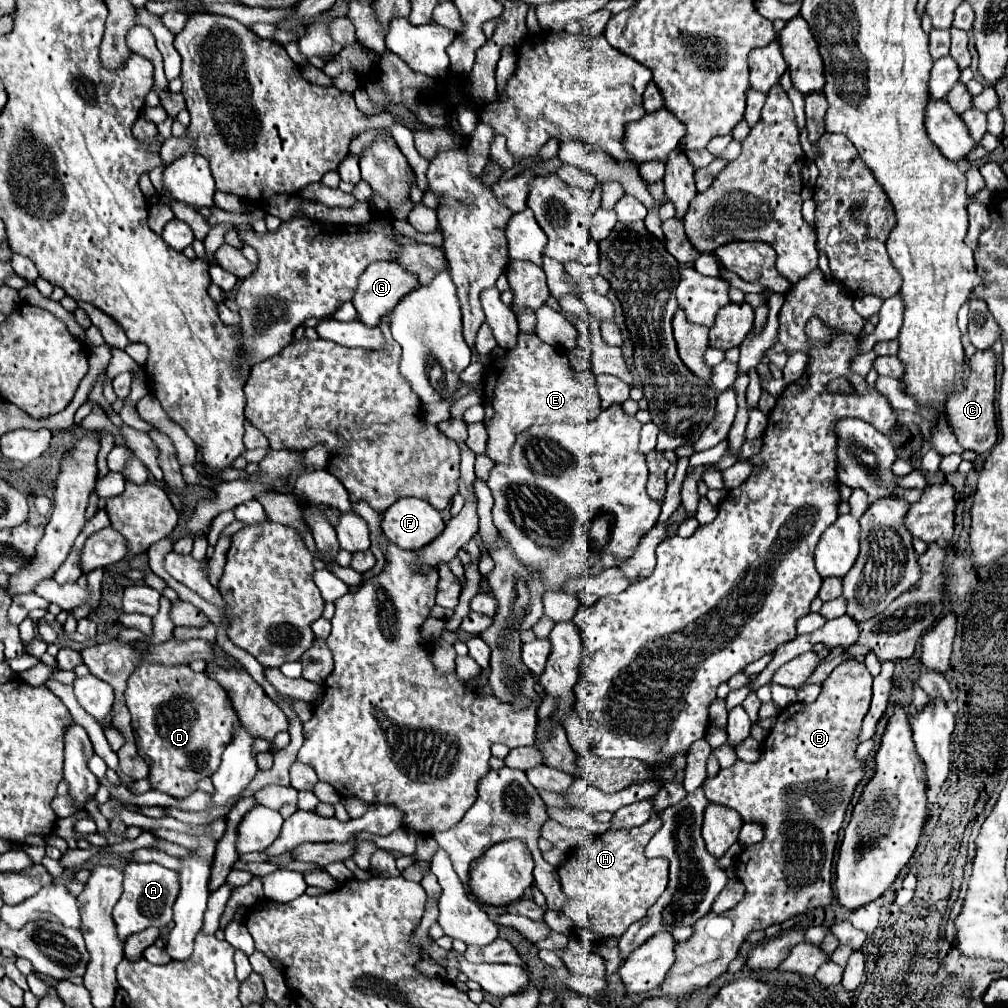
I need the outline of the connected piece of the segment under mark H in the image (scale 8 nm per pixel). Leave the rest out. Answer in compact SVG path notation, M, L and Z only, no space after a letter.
M653 813L651 819L633 829L609 829L597 839L573 851L557 869L561 891L567 903L561 913L573 921L573 935L591 945L609 937L621 937L625 929L643 919L669 881L669 861L665 857L647 859L645 845L661 829L663 821Z

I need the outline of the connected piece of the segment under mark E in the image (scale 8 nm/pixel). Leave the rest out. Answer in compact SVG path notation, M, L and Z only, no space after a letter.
M521 333L517 347L513 351L507 351L507 357L497 359L487 367L483 407L483 425L489 435L485 455L493 463L501 465L509 463L509 453L517 435L527 431L531 425L579 425L593 421L601 413L595 375L591 371L575 371L563 351L541 343L541 339L533 337L533 333Z

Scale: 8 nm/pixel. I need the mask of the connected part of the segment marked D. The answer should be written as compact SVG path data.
M143 663L127 681L125 689L127 709L131 713L131 727L139 755L149 765L151 789L167 793L175 799L183 799L197 791L197 783L211 777L221 763L221 756L231 742L235 713L227 703L223 687L209 679L205 673L195 673L187 665L151 665Z

